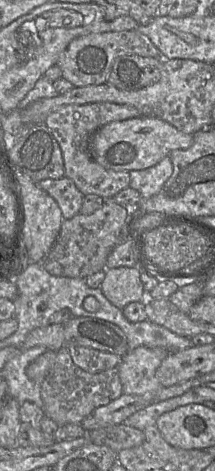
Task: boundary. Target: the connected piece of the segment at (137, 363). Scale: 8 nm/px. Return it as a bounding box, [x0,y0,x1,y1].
[119,346,170,395]

